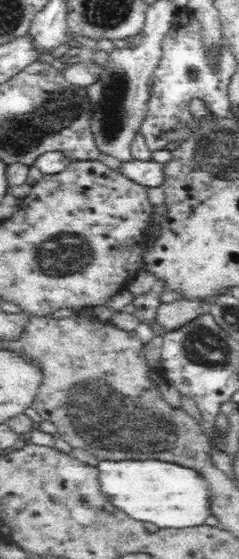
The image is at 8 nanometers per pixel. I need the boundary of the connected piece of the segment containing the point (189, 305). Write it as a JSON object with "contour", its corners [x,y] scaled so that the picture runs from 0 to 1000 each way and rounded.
{"contour":[[[762,533],[711,544],[674,542],[653,555],[653,572],[715,592],[858,560],[858,555],[862,549],[837,537]]]}

